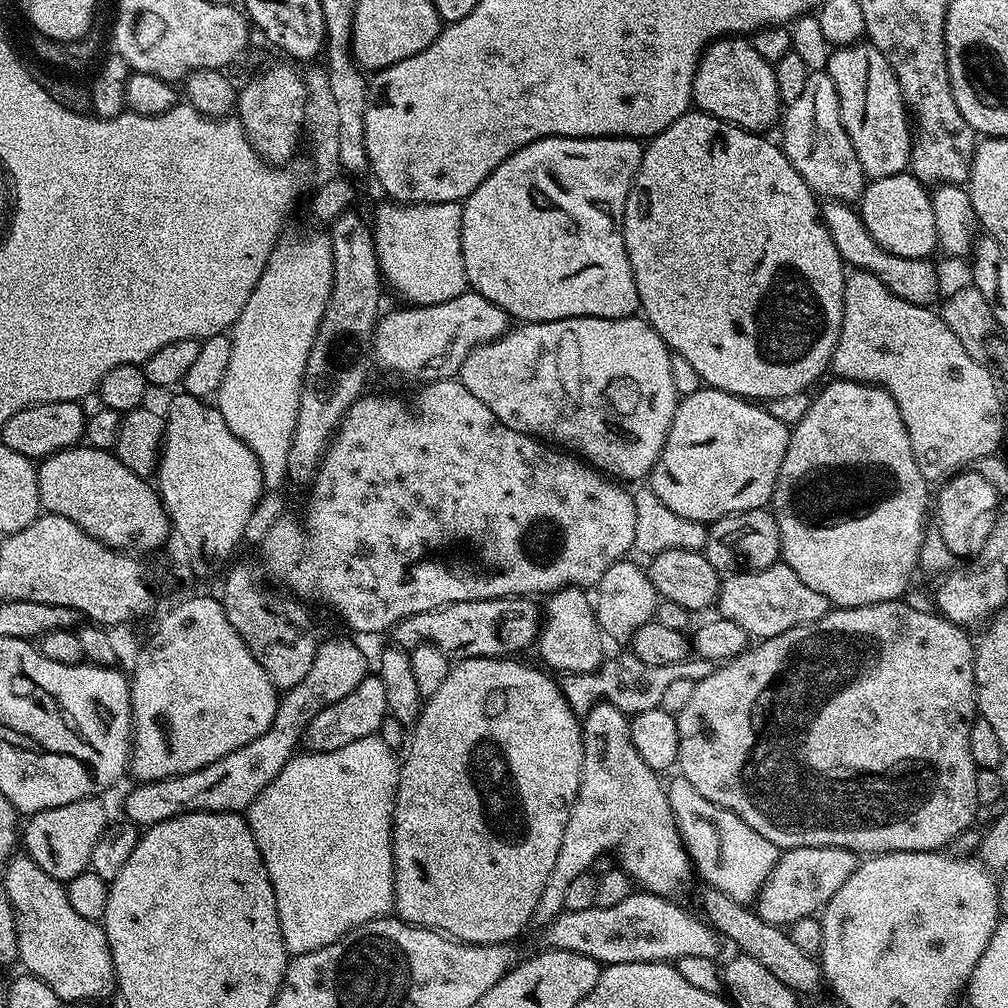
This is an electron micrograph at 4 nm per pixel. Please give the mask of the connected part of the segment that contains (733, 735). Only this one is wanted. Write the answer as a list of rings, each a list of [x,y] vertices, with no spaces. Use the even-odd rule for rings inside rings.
[[[898,599],[898,600],[887,600],[887,601],[886,601],[886,602],[878,602],[878,603],[877,603],[877,604],[867,604],[867,605],[866,605],[866,606],[858,606],[858,607],[857,607],[857,608],[838,608],[838,607],[833,607],[833,608],[832,608],[832,609],[831,609],[831,610],[829,610],[829,612],[827,612],[827,614],[826,614],[826,615],[824,615],[824,616],[823,616],[823,617],[822,617],[822,618],[818,618],[818,622],[810,622],[810,623],[809,623],[809,624],[803,624],[803,625],[802,625],[802,626],[798,626],[798,627],[797,627],[797,628],[795,628],[795,629],[794,629],[794,630],[786,630],[786,634],[778,634],[778,635],[777,635],[777,636],[775,636],[775,637],[774,637],[774,638],[770,638],[770,639],[769,639],[769,640],[762,640],[762,641],[759,641],[759,642],[756,642],[756,643],[753,643],[753,644],[752,644],[752,645],[751,645],[751,646],[749,646],[749,647],[747,647],[747,648],[745,648],[745,650],[744,650],[744,652],[743,652],[743,653],[742,653],[742,654],[738,654],[738,655],[737,655],[737,656],[735,656],[735,658],[733,658],[733,659],[732,659],[732,660],[725,660],[725,661],[723,661],[723,663],[721,663],[721,664],[720,664],[720,665],[719,665],[719,666],[717,666],[717,668],[716,668],[716,669],[715,669],[715,670],[714,670],[714,674],[710,674],[710,675],[709,675],[709,676],[707,676],[707,677],[706,677],[706,678],[702,678],[702,679],[701,679],[701,680],[698,680],[698,681],[696,681],[696,685],[695,685],[695,686],[694,686],[694,694],[693,694],[693,696],[691,696],[691,697],[690,697],[690,703],[689,703],[689,704],[688,704],[688,705],[687,705],[687,706],[685,706],[685,707],[684,707],[684,709],[682,709],[682,711],[680,711],[680,712],[679,712],[679,714],[678,714],[678,715],[677,715],[677,716],[676,716],[676,725],[677,725],[677,726],[678,726],[678,758],[677,758],[677,759],[676,759],[676,764],[677,764],[677,765],[678,765],[678,772],[679,772],[679,775],[682,775],[682,776],[684,776],[684,777],[685,777],[685,778],[686,778],[686,782],[690,782],[690,786],[694,786],[694,790],[698,790],[698,794],[702,794],[702,798],[710,798],[710,802],[714,802],[714,803],[715,803],[715,804],[717,804],[717,805],[718,805],[718,806],[722,806],[722,807],[723,807],[723,808],[725,808],[725,809],[726,809],[726,810],[730,810],[730,811],[731,811],[731,812],[733,812],[733,813],[734,813],[734,814],[738,814],[738,818],[742,818],[742,822],[746,822],[746,826],[750,826],[750,830],[758,830],[758,834],[762,834],[762,838],[767,838],[767,840],[768,840],[768,841],[769,841],[769,842],[774,842],[774,846],[778,846],[778,847],[779,847],[779,848],[780,848],[780,849],[782,849],[782,850],[787,850],[787,849],[790,849],[790,848],[801,848],[801,847],[802,847],[802,846],[838,846],[838,847],[839,847],[839,848],[845,848],[845,849],[846,849],[846,850],[850,850],[850,851],[851,851],[851,852],[854,852],[854,853],[857,853],[857,854],[883,854],[883,853],[885,853],[885,852],[934,852],[934,851],[937,851],[937,850],[940,850],[940,849],[943,849],[943,848],[944,848],[944,847],[945,847],[945,846],[948,846],[948,845],[951,845],[951,843],[952,843],[952,841],[953,841],[953,840],[955,840],[955,839],[957,839],[957,838],[959,838],[959,837],[961,837],[961,836],[963,836],[963,835],[965,835],[965,833],[967,833],[967,832],[968,832],[968,831],[969,831],[969,829],[968,829],[968,827],[970,827],[970,826],[971,826],[971,824],[972,824],[972,819],[974,819],[974,818],[975,818],[975,816],[976,816],[976,811],[978,811],[978,809],[979,809],[979,808],[980,808],[980,807],[981,807],[981,805],[980,805],[980,803],[979,803],[979,802],[978,802],[978,790],[977,790],[977,789],[976,789],[976,788],[975,788],[975,786],[974,786],[974,782],[975,782],[975,781],[976,781],[976,773],[977,773],[977,771],[978,771],[978,769],[977,769],[977,766],[976,766],[976,763],[975,763],[975,762],[974,762],[974,758],[973,758],[973,757],[972,757],[972,755],[971,755],[971,754],[970,754],[970,726],[971,726],[971,725],[972,725],[972,723],[973,723],[973,722],[975,722],[975,720],[977,720],[977,718],[978,718],[978,709],[977,709],[977,707],[976,707],[976,650],[975,650],[975,647],[974,647],[974,644],[973,644],[973,641],[971,641],[971,642],[970,642],[970,641],[968,641],[968,636],[967,636],[967,634],[966,634],[966,633],[964,633],[964,632],[967,632],[967,631],[965,631],[965,629],[964,629],[964,628],[963,628],[963,627],[961,627],[961,625],[958,625],[958,624],[952,624],[952,623],[950,623],[950,622],[949,622],[949,620],[946,620],[946,619],[944,619],[944,617],[943,617],[943,616],[941,616],[941,615],[939,615],[939,614],[937,614],[937,613],[936,613],[936,612],[935,612],[935,611],[932,611],[932,610],[929,610],[929,612],[923,612],[923,610],[922,610],[922,609],[920,609],[920,608],[911,608],[911,606],[910,606],[910,605],[908,605],[908,604],[904,604],[904,603],[905,603],[905,601],[904,601],[904,600],[903,600],[903,599]]]

